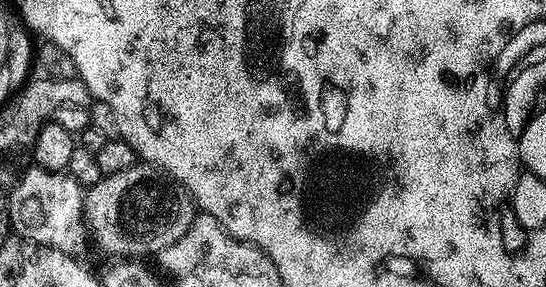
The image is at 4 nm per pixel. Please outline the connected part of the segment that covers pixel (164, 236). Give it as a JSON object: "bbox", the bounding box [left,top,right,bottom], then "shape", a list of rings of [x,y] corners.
{"bbox":[84,162,195,258],"shape":[[[138,162],[127,166],[127,170],[119,170],[119,174],[102,176],[95,186],[84,193],[85,222],[98,244],[107,252],[114,252],[117,258],[146,258],[152,254],[160,254],[167,246],[179,242],[183,234],[191,226],[195,215],[193,197],[177,180],[172,180],[154,164]]]}

